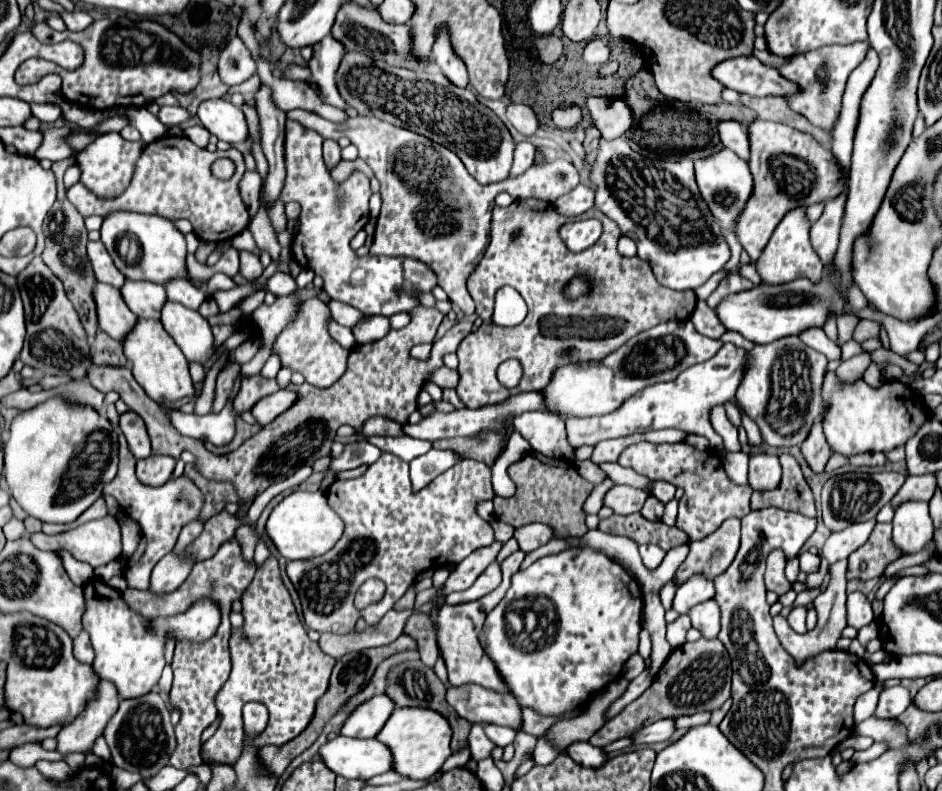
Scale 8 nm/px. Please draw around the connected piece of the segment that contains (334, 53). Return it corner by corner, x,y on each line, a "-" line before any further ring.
327,34
321,42
317,42
313,46
313,56
311,62
307,62
311,66
311,88
317,90
317,94
321,96
321,100
325,104
337,106
341,110
347,110
347,104
341,100
337,86
335,86
335,74
337,68
345,56
345,46
333,38
331,34

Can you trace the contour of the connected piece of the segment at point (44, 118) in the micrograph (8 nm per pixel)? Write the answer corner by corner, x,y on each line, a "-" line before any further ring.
30,104
33,115
42,123
51,124
61,117
62,112
53,104

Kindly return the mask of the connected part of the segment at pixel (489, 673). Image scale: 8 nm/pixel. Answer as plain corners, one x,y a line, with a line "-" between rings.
523,550
513,552
503,564
501,564
501,572
503,572
503,582
499,584
499,588
495,588
491,594
475,600
475,602
467,602
467,604
457,604
457,606
449,606
445,604
439,614
437,614
437,644
443,652
445,664
447,664
447,672
449,672
449,682
453,686
463,686
463,684
479,684
487,690
493,692
501,692
501,694
511,694
511,690
507,688
503,676
499,674
499,670
495,668
495,662
487,656
487,652
483,650
481,642
479,642
479,634
483,630
485,618
487,614
503,600
505,592
509,590
511,584
511,576
519,570
521,562
525,558

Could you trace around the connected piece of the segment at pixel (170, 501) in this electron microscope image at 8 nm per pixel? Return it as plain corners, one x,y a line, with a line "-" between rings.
119,438
119,472
111,482
105,484
103,492
113,496
119,502
121,510
127,512
141,526
141,542
139,542
139,548
135,550
135,554
131,556
131,560
127,562
125,578
129,582
129,588
147,590
153,566
175,546
181,528
185,524
197,520
197,516
201,514
201,508
205,504
205,496
195,486
195,482
191,478
187,478
185,474
171,478
163,486
157,486
157,488
141,484
139,478
135,476
135,462
137,460
129,450
127,440

